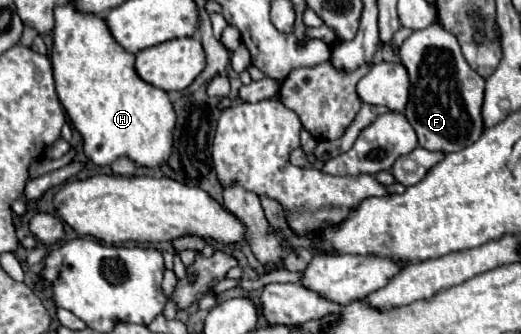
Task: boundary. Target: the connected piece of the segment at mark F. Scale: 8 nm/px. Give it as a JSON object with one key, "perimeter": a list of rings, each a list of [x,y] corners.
{"perimeter":[[[436,19],[422,31],[414,31],[400,45],[400,59],[410,73],[410,101],[404,115],[410,119],[418,141],[428,151],[462,151],[484,133],[482,103],[484,79],[466,63],[456,37]]]}

